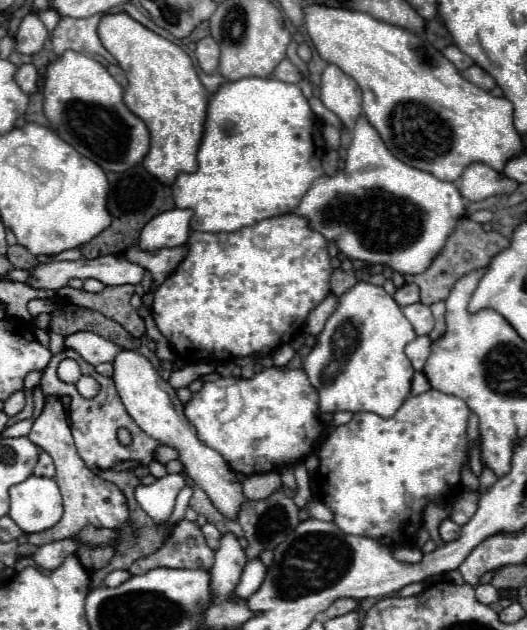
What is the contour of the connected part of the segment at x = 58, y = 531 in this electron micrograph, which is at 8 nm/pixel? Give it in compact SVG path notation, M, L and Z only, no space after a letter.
M51 396L51 398L45 400L45 410L35 420L35 424L31 428L31 434L29 434L29 440L33 444L41 446L53 458L55 468L57 468L55 480L59 484L59 490L61 490L61 496L63 496L63 504L65 504L65 514L63 514L61 522L57 522L53 528L49 528L45 532L27 534L27 540L31 544L41 546L41 544L63 540L63 538L73 538L87 524L93 524L97 528L119 528L127 520L129 512L127 512L127 502L125 502L123 492L115 484L101 480L79 458L79 454L75 450L75 444L73 444L73 436L71 436L69 424L65 420L63 404L61 404L59 398Z

